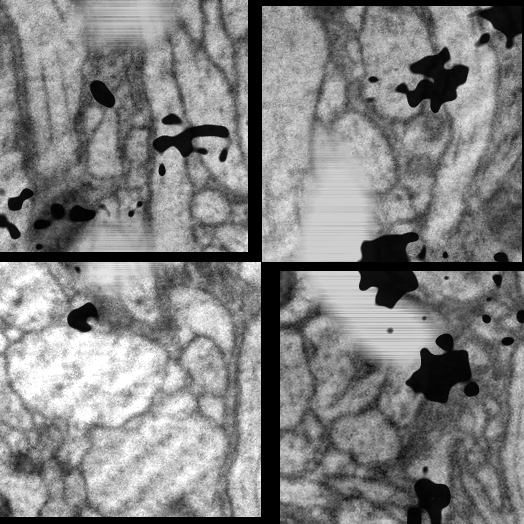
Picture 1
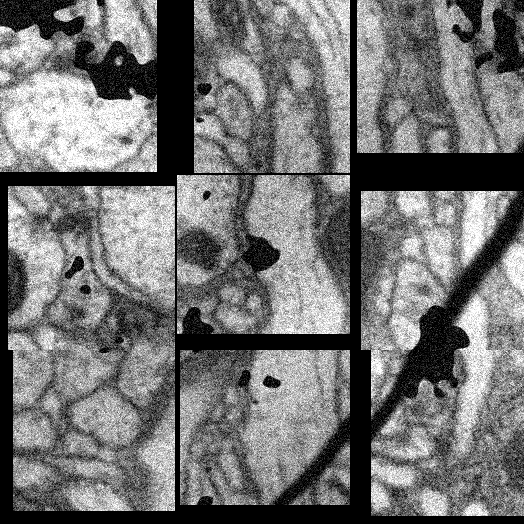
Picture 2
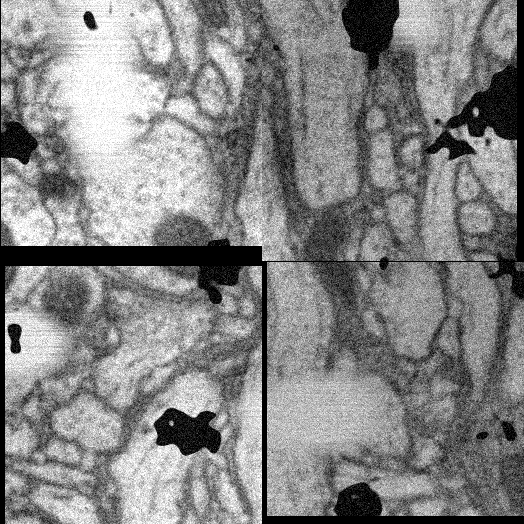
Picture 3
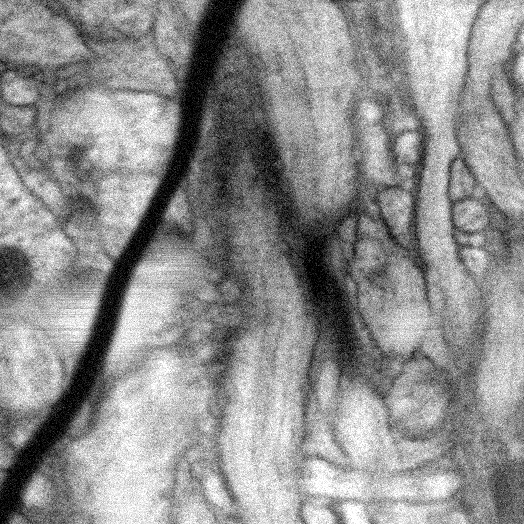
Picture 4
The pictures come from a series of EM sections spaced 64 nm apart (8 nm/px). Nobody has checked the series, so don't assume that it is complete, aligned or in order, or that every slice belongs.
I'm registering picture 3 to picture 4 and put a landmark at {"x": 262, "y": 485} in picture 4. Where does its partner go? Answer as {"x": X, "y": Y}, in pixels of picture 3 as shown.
{"x": 283, "y": 484}

